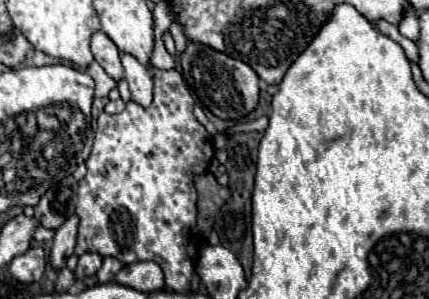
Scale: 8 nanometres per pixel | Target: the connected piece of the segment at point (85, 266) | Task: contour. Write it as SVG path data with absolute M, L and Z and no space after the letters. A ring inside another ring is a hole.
M86 253L86 255L80 255L78 259L78 267L74 271L76 279L84 279L88 275L94 275L102 265L102 257L98 253Z

